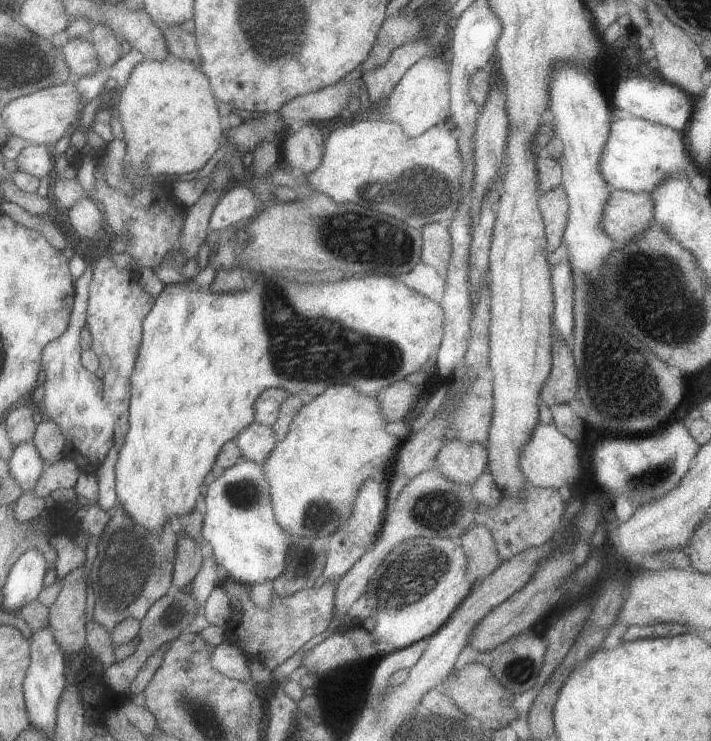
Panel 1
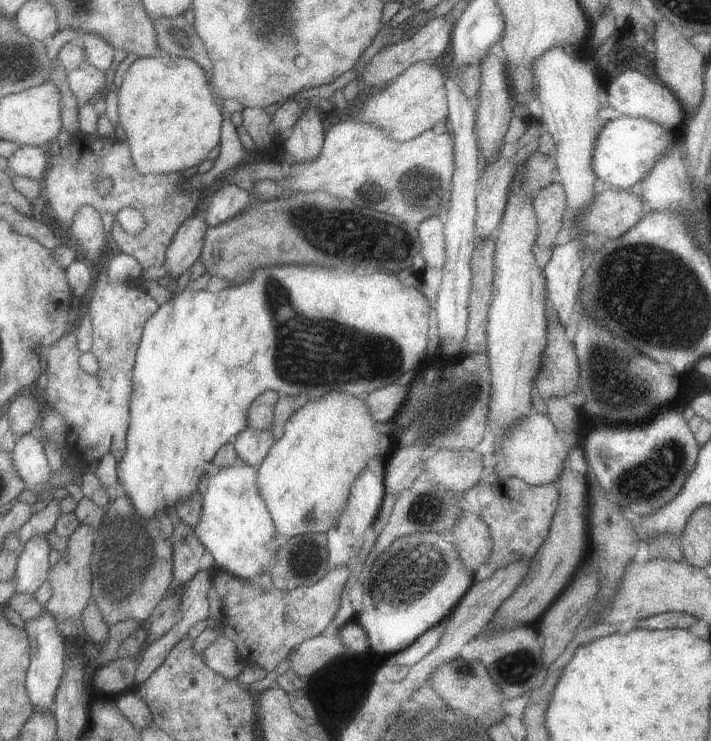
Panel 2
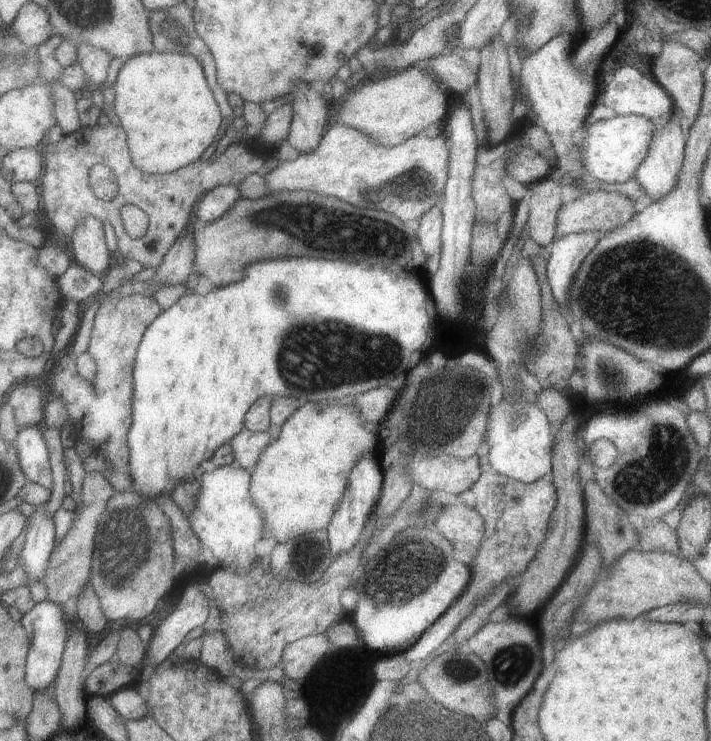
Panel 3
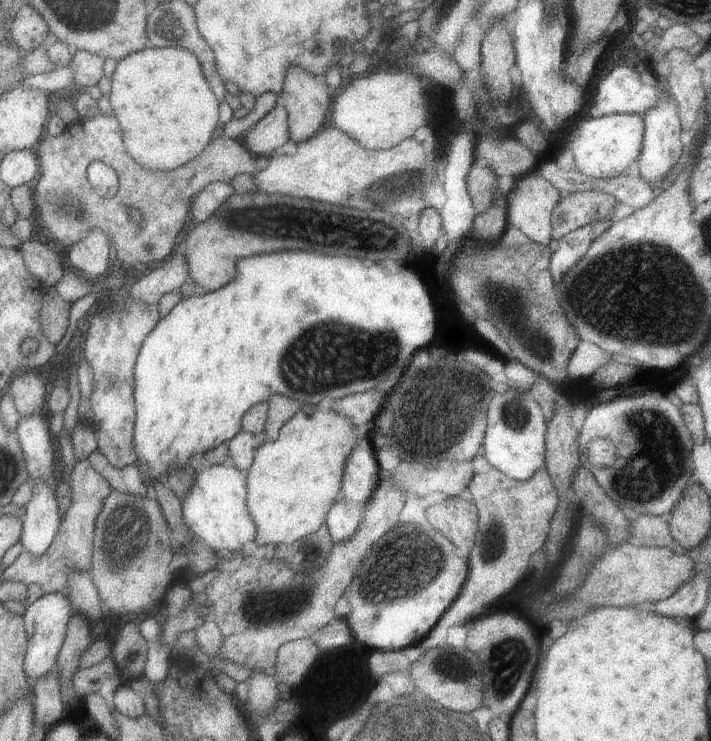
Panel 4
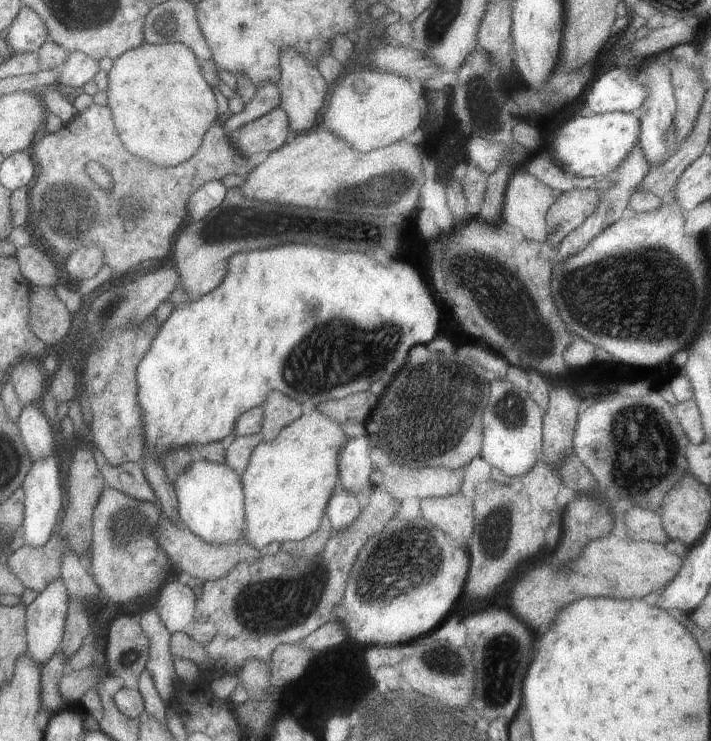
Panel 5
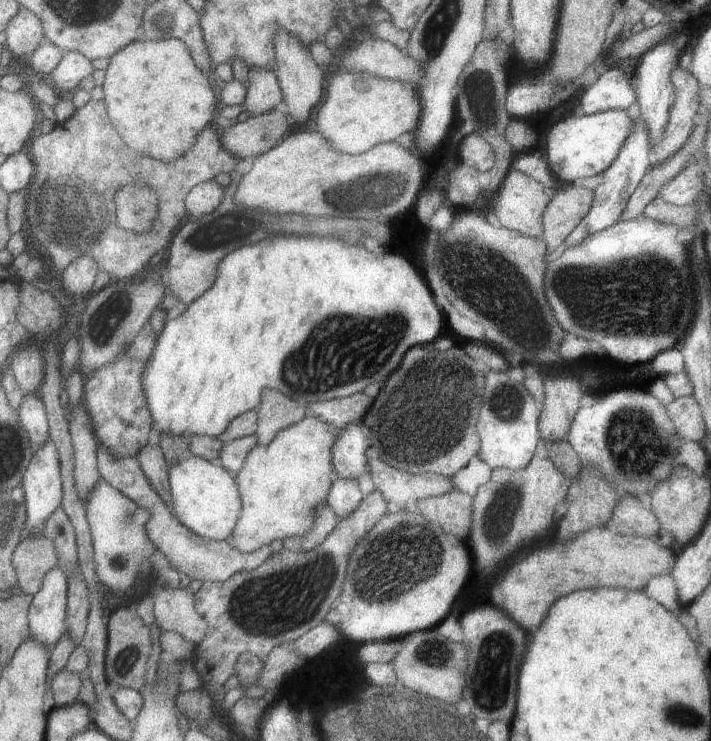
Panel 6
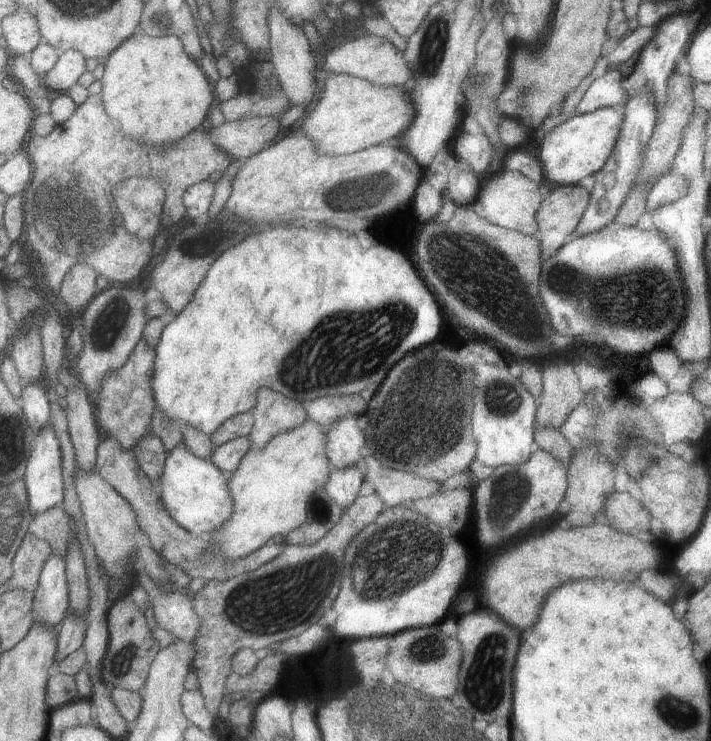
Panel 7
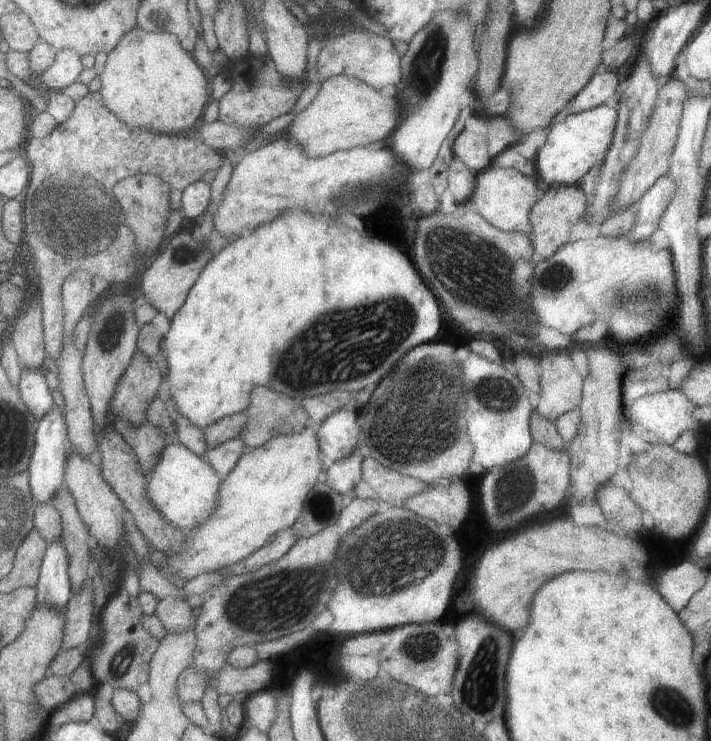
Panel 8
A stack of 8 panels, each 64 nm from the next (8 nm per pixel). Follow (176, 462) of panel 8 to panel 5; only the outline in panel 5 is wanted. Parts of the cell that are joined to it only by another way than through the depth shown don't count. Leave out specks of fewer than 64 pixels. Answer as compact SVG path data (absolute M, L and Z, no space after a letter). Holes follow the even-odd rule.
M187 460L185 466L177 472L177 476L171 480L171 484L177 498L179 524L183 524L189 532L209 544L241 542L245 498L239 484L239 476L231 468L205 460Z

